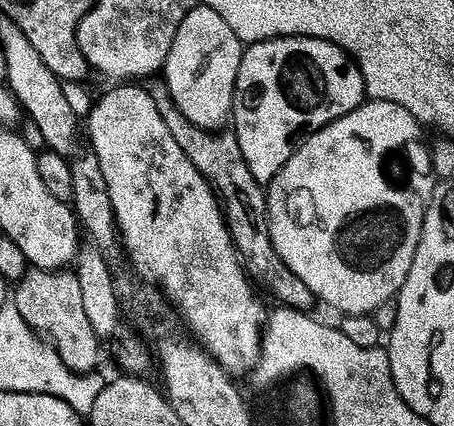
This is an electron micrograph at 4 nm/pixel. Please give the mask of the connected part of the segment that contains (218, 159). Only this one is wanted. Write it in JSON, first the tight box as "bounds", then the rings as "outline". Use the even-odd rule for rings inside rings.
{"bounds":[150,85,317,312],"outline":[[[158,85],[150,87],[157,112],[161,112],[161,120],[165,120],[169,132],[173,132],[173,140],[181,144],[181,152],[185,152],[185,156],[193,160],[195,167],[214,186],[223,207],[223,217],[227,220],[227,227],[248,278],[256,287],[264,286],[276,298],[279,306],[304,312],[314,311],[314,306],[317,306],[315,294],[309,292],[309,287],[291,271],[285,260],[281,260],[281,256],[277,256],[277,248],[273,248],[267,223],[267,195],[253,172],[249,172],[249,164],[245,164],[245,156],[241,156],[241,144],[237,144],[234,133],[219,134],[223,132],[202,130],[176,108],[166,85]]]}

